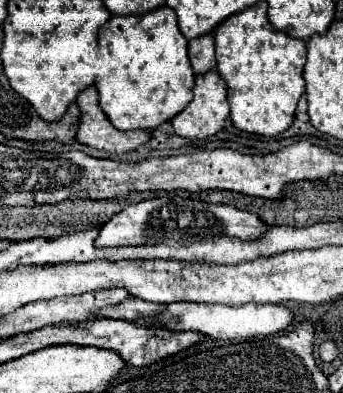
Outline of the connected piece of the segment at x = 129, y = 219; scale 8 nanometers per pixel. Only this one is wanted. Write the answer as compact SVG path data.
M159 197L159 199L147 199L135 205L127 205L121 213L113 215L113 219L109 223L105 223L99 229L99 237L97 237L97 245L99 247L113 247L113 245L145 245L151 241L161 241L161 239L183 239L187 237L187 241L205 241L205 239L213 239L217 235L231 235L231 237L239 237L243 241L259 239L265 231L269 229L269 225L265 225L263 221L259 221L257 215L237 209L233 205L213 205L213 203L205 203L205 201L197 201L197 199L181 199L181 197Z

